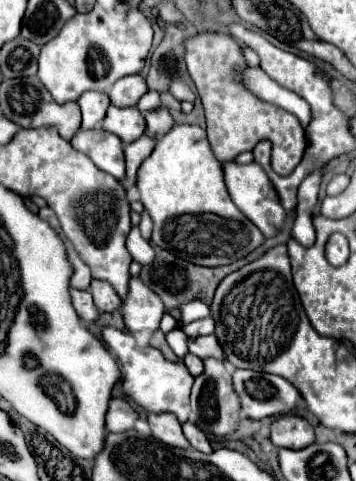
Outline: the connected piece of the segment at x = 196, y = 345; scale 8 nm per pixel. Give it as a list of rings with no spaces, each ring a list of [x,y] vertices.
[[[206,335],[206,337],[196,337],[196,339],[188,339],[188,347],[190,353],[204,359],[204,357],[216,357],[220,361],[226,361],[224,351],[220,349],[220,343],[214,335]]]

